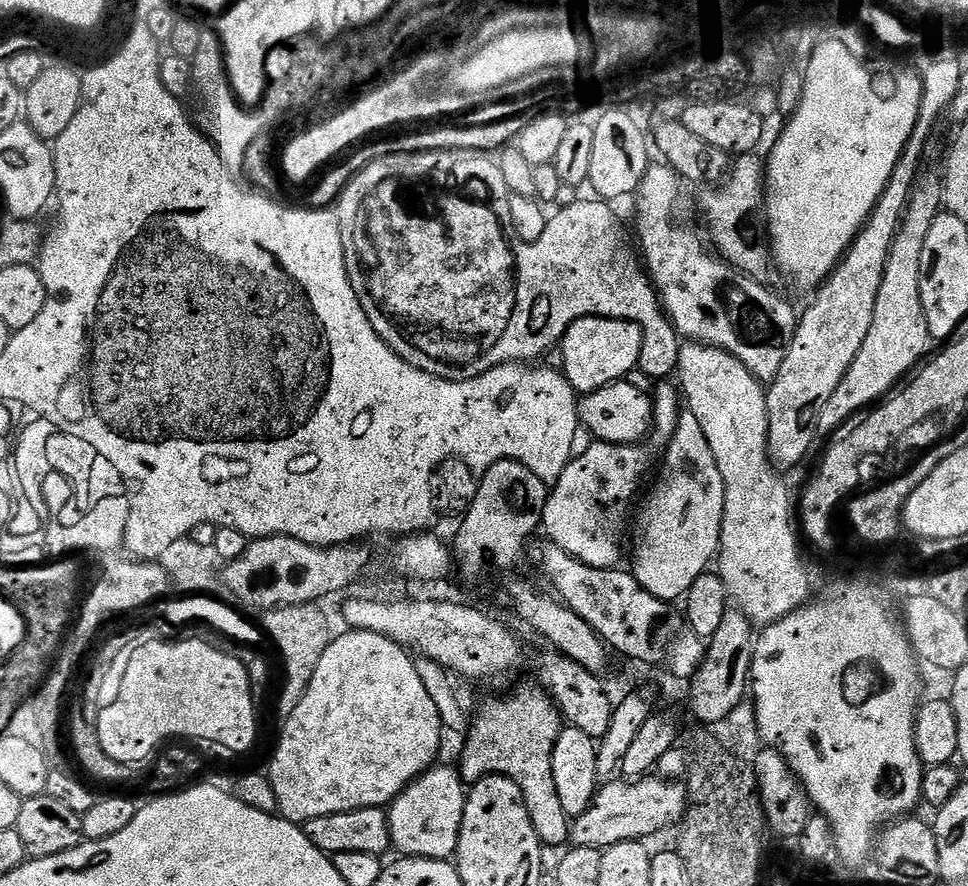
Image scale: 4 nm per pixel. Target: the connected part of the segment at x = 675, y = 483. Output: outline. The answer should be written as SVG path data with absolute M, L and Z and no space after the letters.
M681 411L678 426L663 452L660 477L636 520L636 545L632 548L630 571L650 594L660 600L676 602L679 596L680 599L687 597L690 586L694 586L703 572L709 571L711 564L708 563L717 559L724 521L724 483L722 470L718 470L718 462L714 462L714 450L710 450L710 442L706 442L706 434L702 431L702 422L698 422L692 412Z

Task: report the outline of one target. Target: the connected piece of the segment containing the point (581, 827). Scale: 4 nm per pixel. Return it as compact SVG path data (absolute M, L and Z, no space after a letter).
M656 774L636 778L629 782L619 778L613 784L599 789L596 799L581 816L571 821L568 839L577 848L590 846L601 850L627 840L643 841L644 836L656 836L667 828L675 829L687 810L687 790L683 783L659 780Z

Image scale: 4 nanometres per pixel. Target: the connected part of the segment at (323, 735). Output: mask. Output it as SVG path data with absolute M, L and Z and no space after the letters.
M344 630L341 636L339 633L328 645L326 654L322 654L322 662L318 662L318 670L314 670L314 678L310 678L310 686L306 690L306 694L298 702L294 714L287 716L283 723L284 729L280 732L280 745L277 746L276 753L272 756L272 765L266 768L267 778L274 786L274 795L278 798L279 815L292 824L301 825L306 838L310 838L310 842L314 842L314 846L318 846L318 850L328 853L331 857L346 854L347 851L358 851L360 854L374 854L383 857L384 851L392 848L388 813L384 807L391 805L392 801L416 777L433 767L437 763L436 755L440 752L442 725L438 718L438 709L434 707L434 701L426 691L426 686L422 686L422 678L418 678L415 659L401 645L395 644L393 640L382 634Z

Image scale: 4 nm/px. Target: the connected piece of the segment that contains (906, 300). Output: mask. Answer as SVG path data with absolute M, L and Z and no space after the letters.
M921 179L912 189L908 209L904 211L900 228L890 246L886 270L882 274L882 286L878 286L878 303L874 305L874 322L870 322L870 334L866 334L866 342L862 342L862 350L858 350L858 358L854 358L838 390L834 390L830 402L822 406L818 425L821 433L831 434L845 427L857 414L883 401L929 355L930 337L920 293L922 250L926 247L930 226L934 226L934 218L940 216L943 202L944 186L939 179Z

